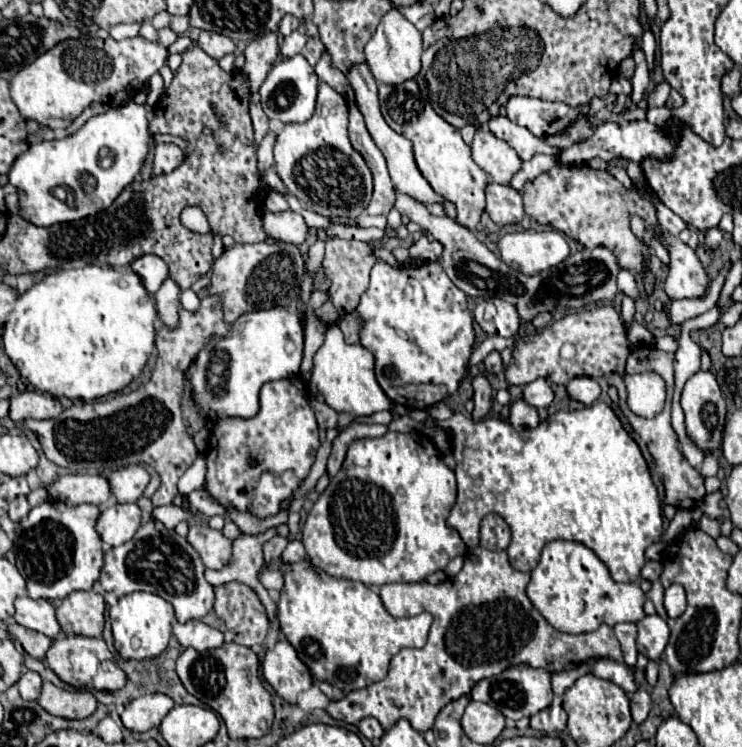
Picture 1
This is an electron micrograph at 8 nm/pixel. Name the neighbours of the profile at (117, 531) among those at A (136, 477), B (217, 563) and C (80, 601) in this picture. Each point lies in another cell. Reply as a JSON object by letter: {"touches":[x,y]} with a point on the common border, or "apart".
{"A":{"touches":[124,502]},"B":"apart","C":"apart"}

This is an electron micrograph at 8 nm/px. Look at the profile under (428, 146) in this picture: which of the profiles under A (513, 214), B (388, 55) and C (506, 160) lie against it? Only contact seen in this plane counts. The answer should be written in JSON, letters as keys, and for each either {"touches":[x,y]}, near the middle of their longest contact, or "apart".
{"A":{"touches":[485,195]},"B":{"touches":[396,84]},"C":{"touches":[478,164]}}

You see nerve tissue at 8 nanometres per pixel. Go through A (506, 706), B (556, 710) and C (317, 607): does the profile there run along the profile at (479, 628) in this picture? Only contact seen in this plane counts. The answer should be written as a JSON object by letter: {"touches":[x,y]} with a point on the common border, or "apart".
{"A":{"touches":[509,667]},"B":"apart","C":{"touches":[401,649]}}

